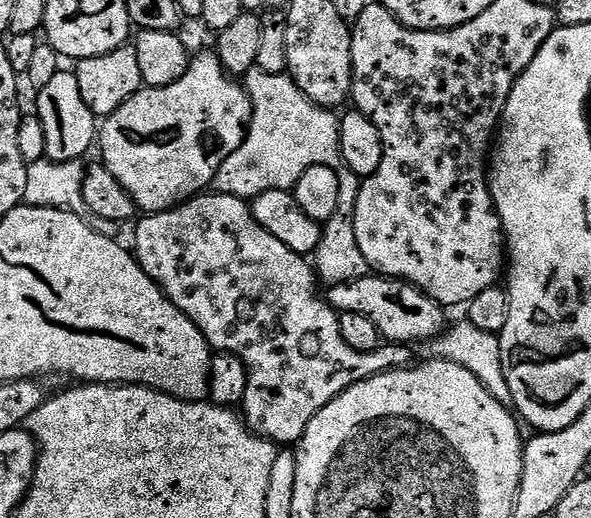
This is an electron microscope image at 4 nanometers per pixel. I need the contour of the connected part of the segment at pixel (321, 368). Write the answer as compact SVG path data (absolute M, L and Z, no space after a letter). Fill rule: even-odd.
M202 193L193 199L188 199L180 207L173 207L169 211L160 211L154 215L146 214L136 220L135 226L137 226L137 232L133 235L131 247L137 256L137 264L160 285L161 290L165 292L170 301L200 329L214 352L226 351L243 361L249 374L247 393L243 404L243 418L248 423L249 429L254 431L256 435L264 436L278 445L300 444L307 425L313 420L315 413L322 411L335 397L339 397L357 383L367 381L376 375L382 375L384 371L405 369L414 362L414 348L400 343L386 342L378 351L371 353L359 353L359 349L351 349L351 345L347 345L347 341L343 341L343 333L339 333L339 318L333 308L322 296L321 299L317 296L319 280L314 264L306 256L287 249L287 245L283 245L283 241L271 237L271 233L267 233L267 229L263 229L263 225L259 225L259 221L255 221L252 206L244 199L234 195Z

